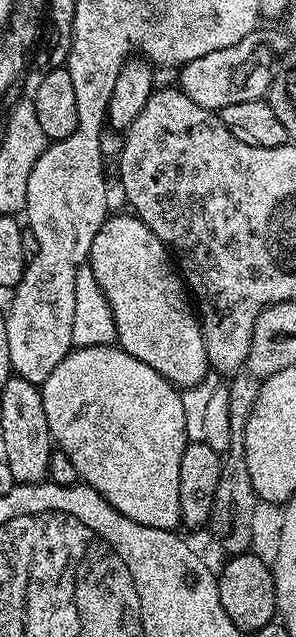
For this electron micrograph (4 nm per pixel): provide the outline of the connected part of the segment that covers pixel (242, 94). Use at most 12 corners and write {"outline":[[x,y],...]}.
{"outline":[[252,31],[180,68],[179,90],[218,113],[265,99],[273,39]]}

